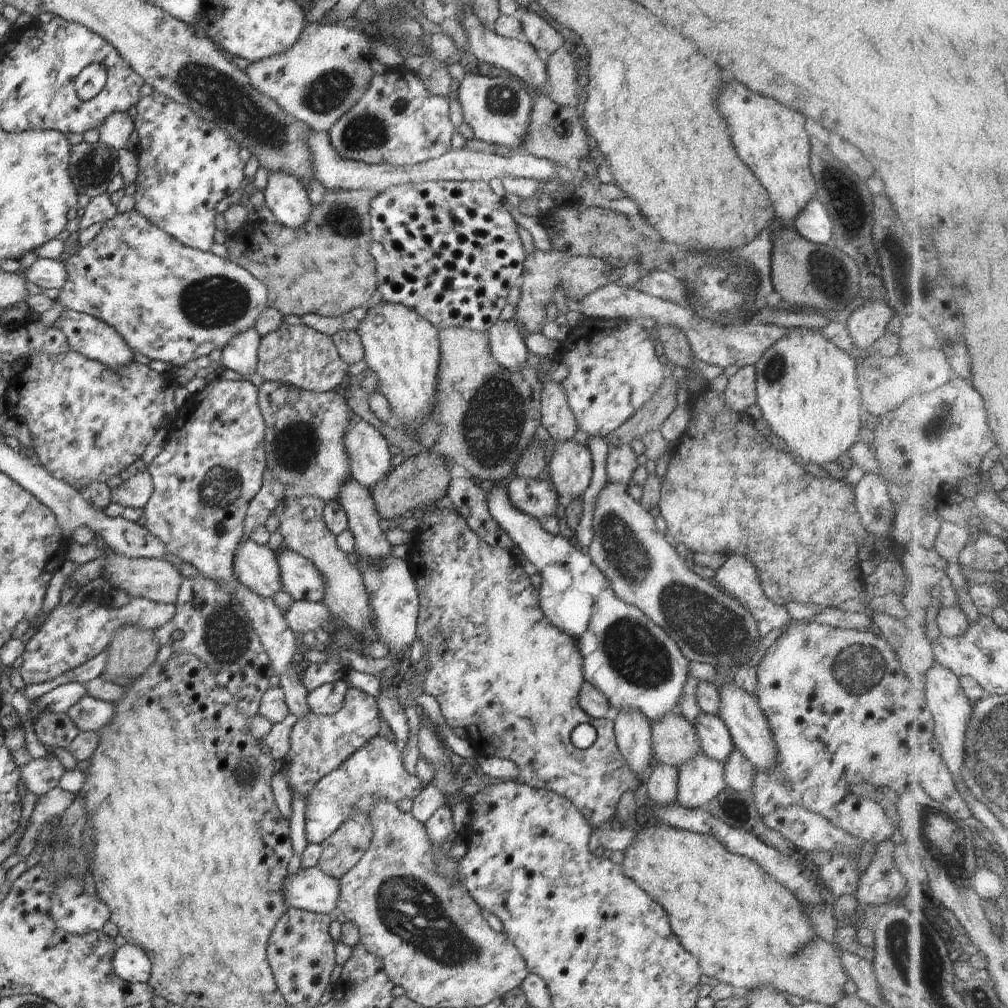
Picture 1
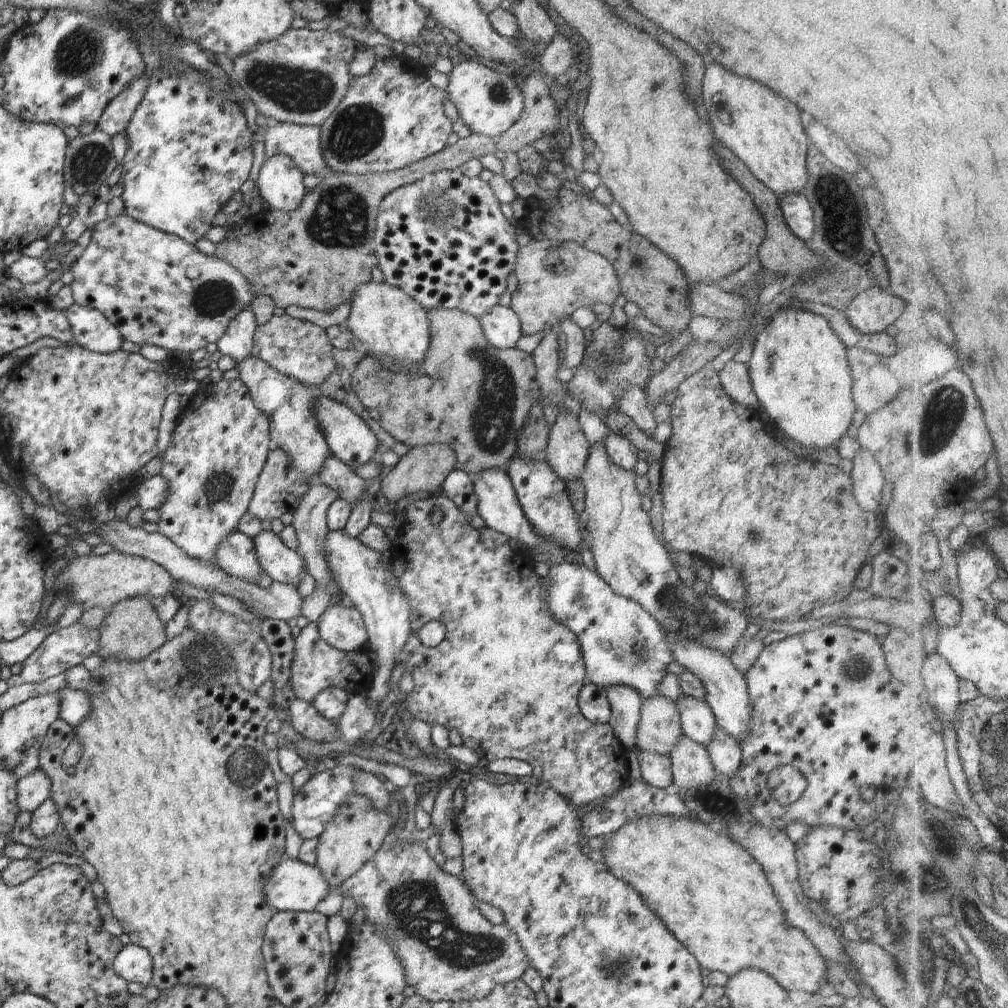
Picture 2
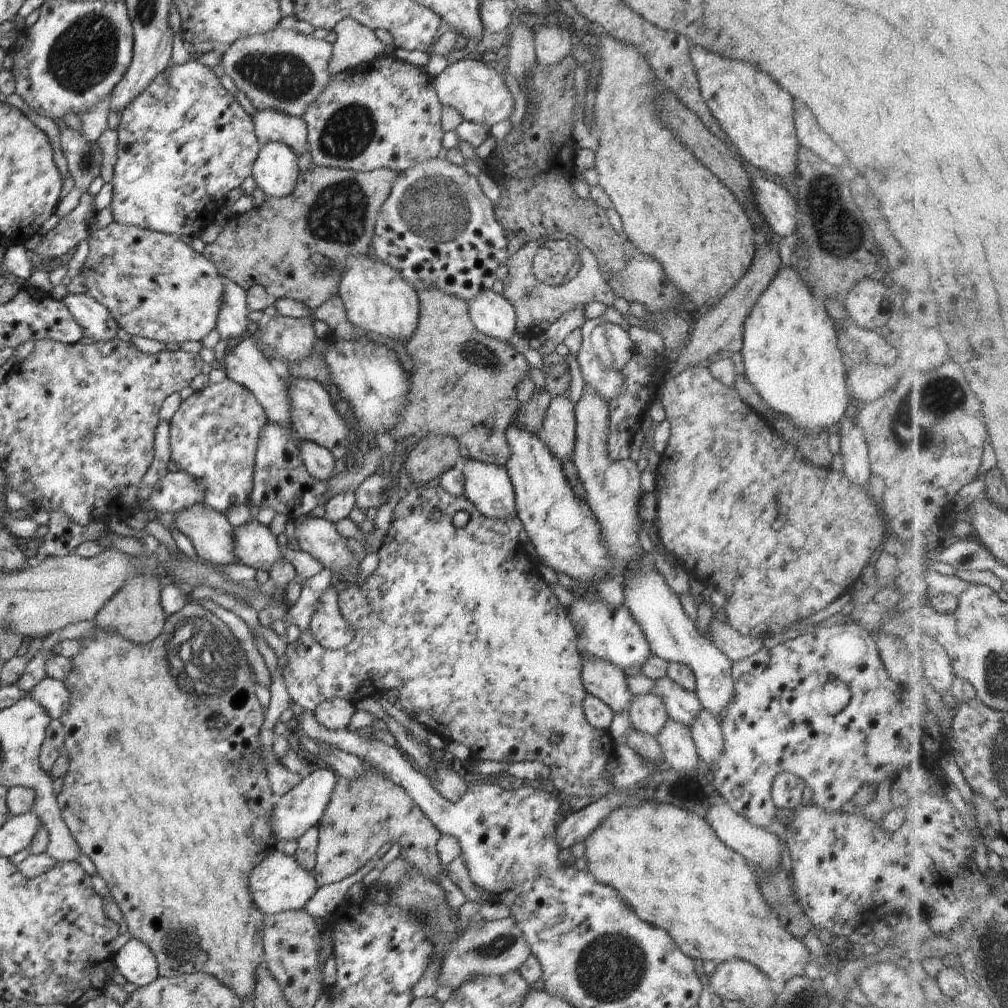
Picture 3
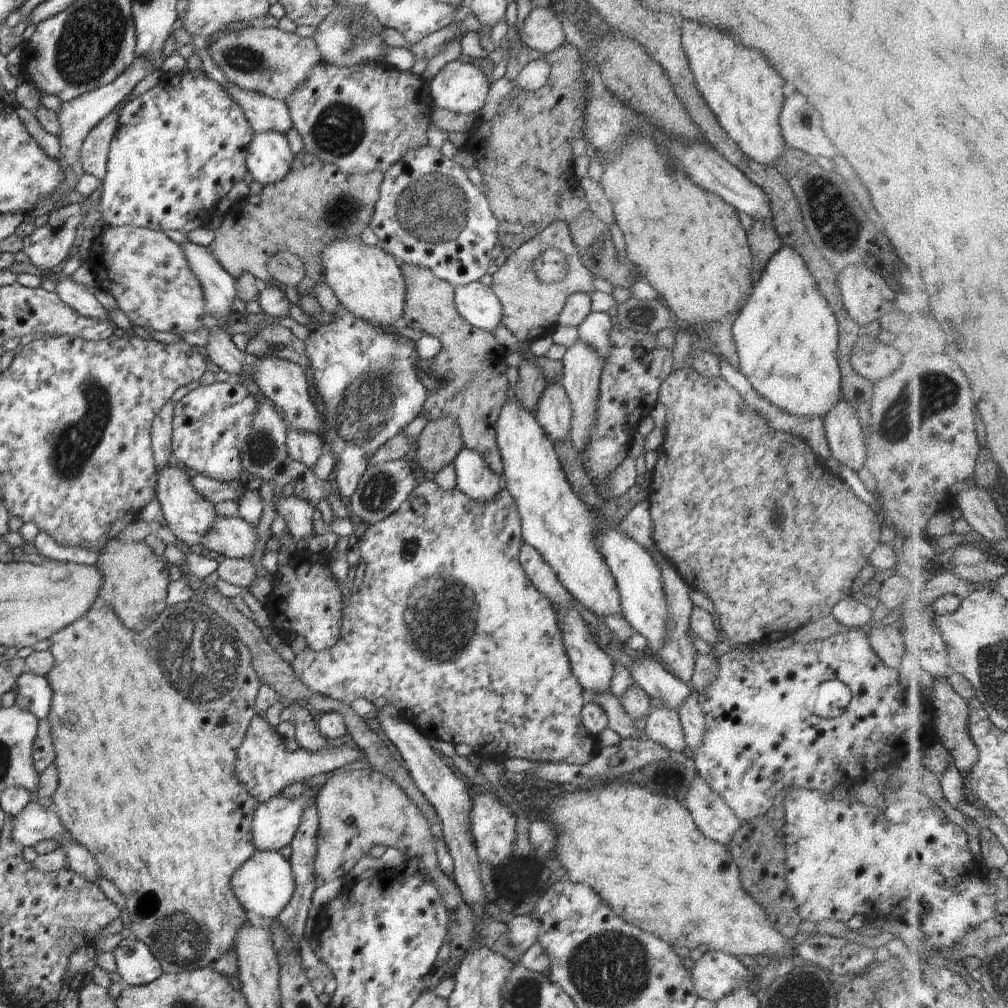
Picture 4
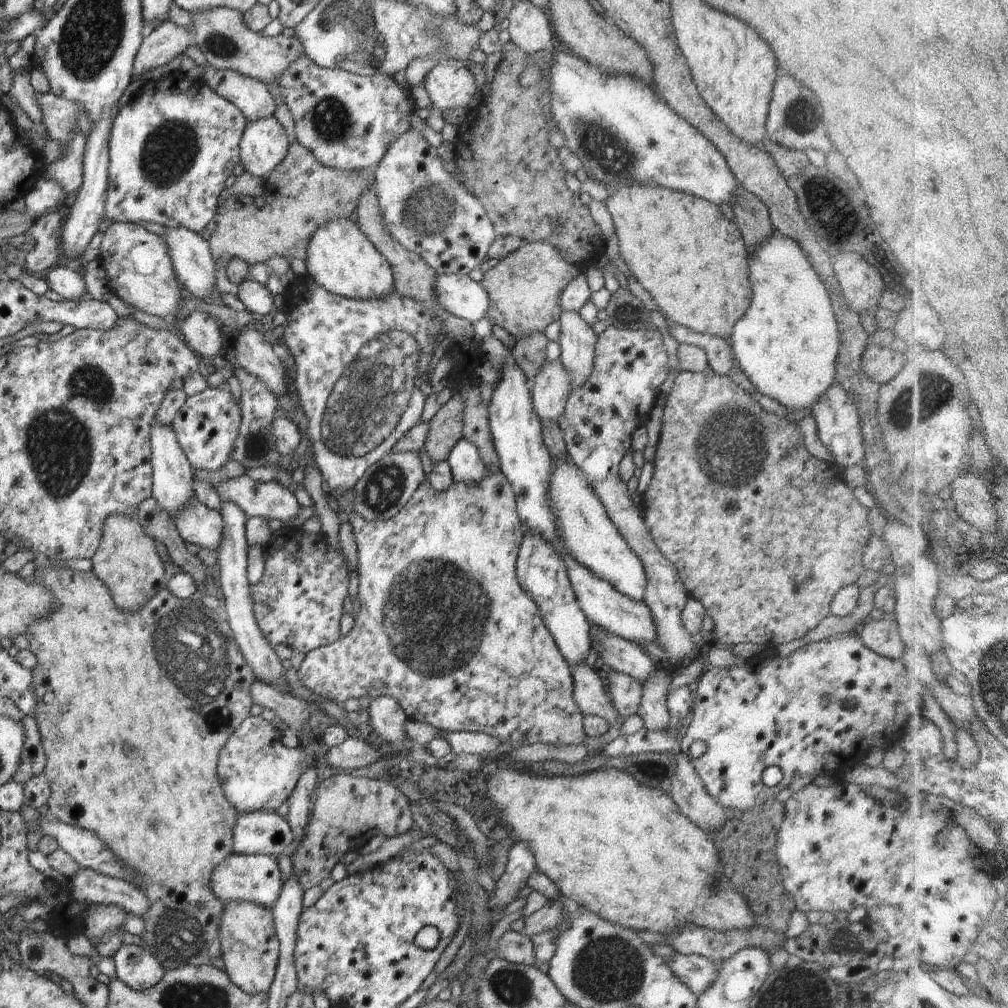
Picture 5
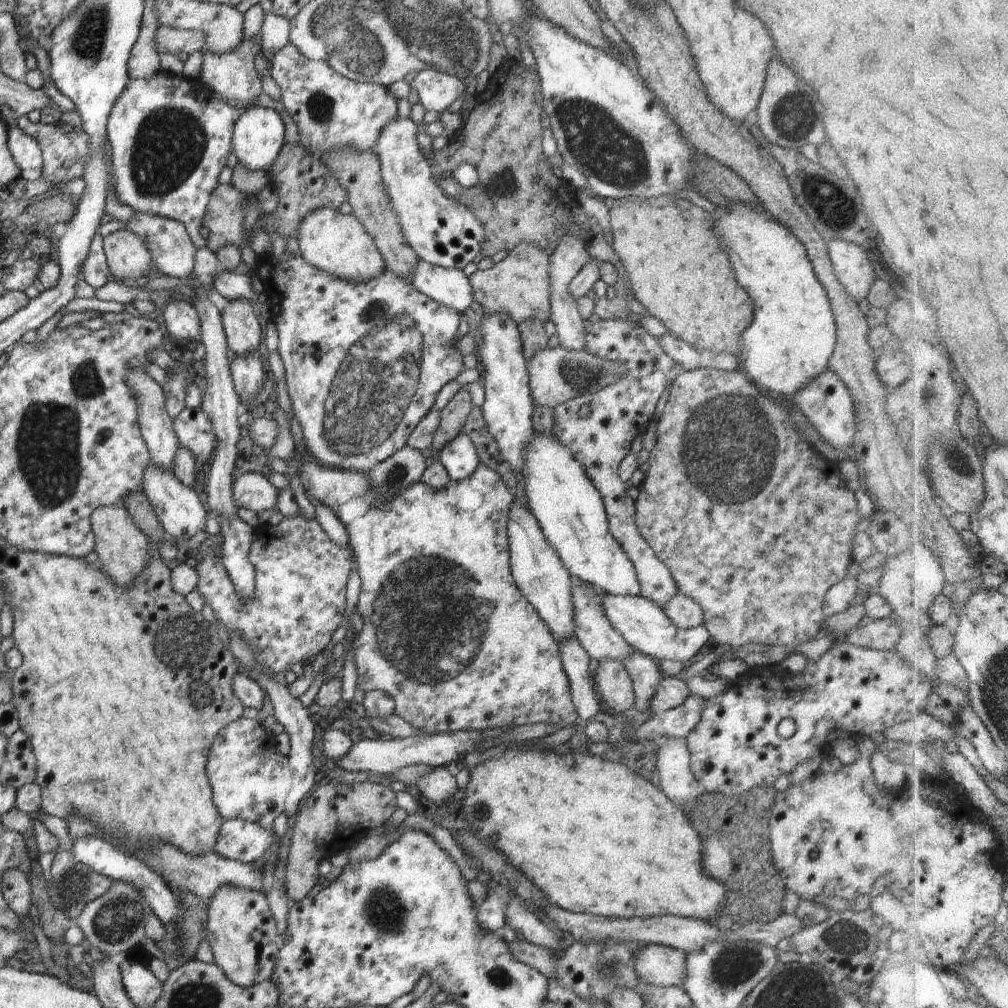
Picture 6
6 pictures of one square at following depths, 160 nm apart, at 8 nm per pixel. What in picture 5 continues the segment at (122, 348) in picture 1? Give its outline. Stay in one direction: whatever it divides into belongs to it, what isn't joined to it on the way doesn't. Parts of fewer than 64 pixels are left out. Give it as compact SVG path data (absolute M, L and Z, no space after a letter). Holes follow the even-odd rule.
M67 266L52 267L52 270L46 274L45 281L50 290L54 290L66 300L79 301L88 298L83 275L72 271Z

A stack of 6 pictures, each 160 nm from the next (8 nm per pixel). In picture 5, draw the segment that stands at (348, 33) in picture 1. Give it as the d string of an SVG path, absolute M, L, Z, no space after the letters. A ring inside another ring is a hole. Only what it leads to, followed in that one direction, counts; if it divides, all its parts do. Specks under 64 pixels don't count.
M220 7L189 15L196 32L195 46L204 54L211 67L235 70L261 80L266 86L271 86L276 78L279 80L284 70L300 55L304 55L302 43L295 36L280 34L275 37L264 37L261 33L252 32L238 11Z

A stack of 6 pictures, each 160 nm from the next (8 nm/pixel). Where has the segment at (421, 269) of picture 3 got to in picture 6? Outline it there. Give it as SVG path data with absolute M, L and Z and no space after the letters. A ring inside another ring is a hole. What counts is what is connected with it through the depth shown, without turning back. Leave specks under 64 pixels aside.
M399 116L384 126L373 148L381 164L381 177L404 238L419 258L462 271L483 253L484 229L467 206L448 198L432 178L431 166L418 144L417 128L412 119Z

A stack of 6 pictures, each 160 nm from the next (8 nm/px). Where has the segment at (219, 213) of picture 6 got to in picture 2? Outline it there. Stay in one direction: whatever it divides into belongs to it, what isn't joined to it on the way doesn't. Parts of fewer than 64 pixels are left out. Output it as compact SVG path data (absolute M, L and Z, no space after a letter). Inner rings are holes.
M533 71L526 77L526 80L518 81L519 89L524 97L523 111L520 118L502 134L489 137L474 133L469 137L458 139L454 145L447 145L439 153L395 171L365 175L334 173L329 177L319 179L319 184L314 188L307 189L298 208L290 212L273 209L266 206L263 201L262 204L265 207L253 216L248 216L244 226L238 228L227 226L224 240L215 244L214 255L242 273L253 295L269 296L278 308L285 309L287 306L296 305L305 309L325 311L335 309L344 303L350 304L353 290L358 285L372 280L372 269L378 264L371 242L374 238L377 212L381 200L387 194L424 178L428 173L458 169L470 158L496 154L498 150L517 153L521 148L530 147L535 140L545 134L554 136L554 130L559 127L559 110L556 108L553 92L542 79L536 71Z

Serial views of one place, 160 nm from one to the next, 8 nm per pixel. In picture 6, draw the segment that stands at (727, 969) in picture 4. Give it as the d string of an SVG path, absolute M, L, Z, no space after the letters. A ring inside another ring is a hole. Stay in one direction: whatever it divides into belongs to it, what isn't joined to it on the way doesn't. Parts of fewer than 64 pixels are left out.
M648 943L633 954L636 976L655 987L671 987L684 980L685 954L666 945Z

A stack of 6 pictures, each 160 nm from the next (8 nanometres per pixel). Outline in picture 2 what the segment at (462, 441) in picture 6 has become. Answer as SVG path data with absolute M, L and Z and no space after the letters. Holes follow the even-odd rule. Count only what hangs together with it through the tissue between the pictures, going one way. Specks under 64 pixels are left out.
M486 469L471 474L471 479L478 504L478 522L505 534L509 539L520 540L524 547L530 550L536 548L539 534L536 534L529 520L524 516L508 473L500 469Z

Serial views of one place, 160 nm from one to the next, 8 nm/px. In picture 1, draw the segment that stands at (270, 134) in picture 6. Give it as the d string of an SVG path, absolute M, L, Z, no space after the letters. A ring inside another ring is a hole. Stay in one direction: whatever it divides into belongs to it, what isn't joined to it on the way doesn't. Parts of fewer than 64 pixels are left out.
M286 172L269 174L263 190L265 206L288 230L300 230L312 212L312 203L302 182Z

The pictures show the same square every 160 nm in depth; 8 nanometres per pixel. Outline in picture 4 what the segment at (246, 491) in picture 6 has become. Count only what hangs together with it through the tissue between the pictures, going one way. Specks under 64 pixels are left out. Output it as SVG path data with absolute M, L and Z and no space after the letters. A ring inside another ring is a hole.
M202 473L190 478L190 480L194 490L212 504L224 501L239 502L247 489L240 481L220 482ZM294 495L279 496L275 501L275 510L286 522L289 534L295 540L306 538L312 533L313 506Z

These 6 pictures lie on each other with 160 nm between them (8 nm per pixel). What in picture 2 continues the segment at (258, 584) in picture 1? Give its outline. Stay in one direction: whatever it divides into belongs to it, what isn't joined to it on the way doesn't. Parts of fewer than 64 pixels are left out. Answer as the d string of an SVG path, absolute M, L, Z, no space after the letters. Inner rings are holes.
M238 530L227 534L216 549L215 555L216 565L226 574L246 582L255 583L264 573L257 561L252 539Z

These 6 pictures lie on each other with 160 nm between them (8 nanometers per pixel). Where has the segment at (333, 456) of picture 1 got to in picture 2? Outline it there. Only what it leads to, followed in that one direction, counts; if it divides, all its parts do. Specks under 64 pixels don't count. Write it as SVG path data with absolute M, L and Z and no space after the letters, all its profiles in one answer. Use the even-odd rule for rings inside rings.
M250 354L235 367L238 368L238 379L248 387L254 404L268 417L272 444L284 450L309 482L318 481L324 459L332 454L319 423L315 421L314 395L308 393L299 380L274 370L258 356Z

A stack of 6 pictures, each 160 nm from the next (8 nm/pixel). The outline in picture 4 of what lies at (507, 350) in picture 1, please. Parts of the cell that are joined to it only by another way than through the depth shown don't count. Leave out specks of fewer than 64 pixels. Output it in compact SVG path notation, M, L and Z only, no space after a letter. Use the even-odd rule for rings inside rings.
M474 281L454 288L456 310L468 324L490 332L500 325L502 307L488 285Z

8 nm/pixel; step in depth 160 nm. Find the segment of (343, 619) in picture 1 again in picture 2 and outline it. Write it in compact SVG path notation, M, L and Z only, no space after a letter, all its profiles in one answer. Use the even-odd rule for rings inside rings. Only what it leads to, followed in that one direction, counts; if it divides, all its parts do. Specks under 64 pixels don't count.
M314 481L310 490L302 497L298 508L293 512L294 530L298 540L298 553L304 556L306 561L306 570L308 570L310 576L314 577L316 583L322 583L331 596L341 592L338 588L337 582L328 570L324 555L323 544L325 543L326 535L330 532L327 523L327 510L329 506L338 499L337 490L330 488L322 484L320 481Z

